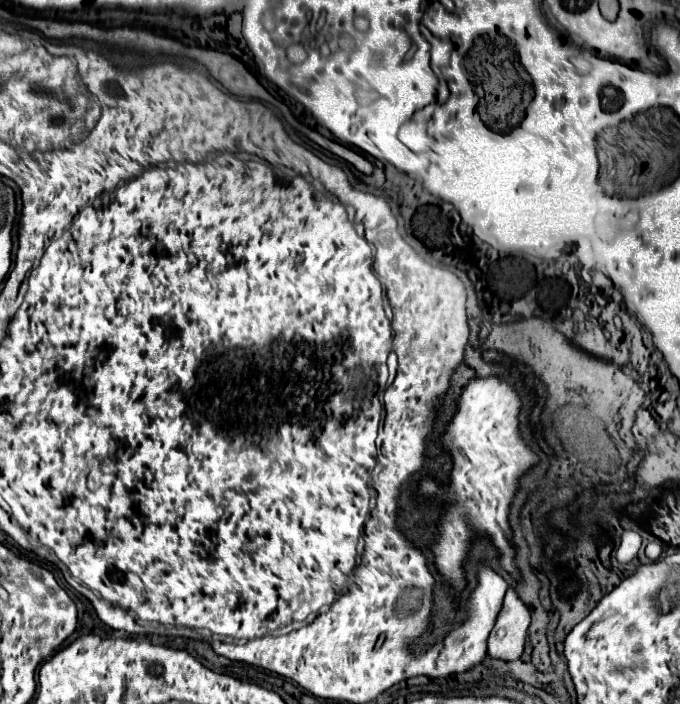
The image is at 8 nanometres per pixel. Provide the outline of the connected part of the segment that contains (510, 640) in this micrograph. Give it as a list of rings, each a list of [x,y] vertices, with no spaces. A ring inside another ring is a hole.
[[[510,586],[506,590],[496,624],[488,636],[488,654],[500,660],[516,660],[524,650],[528,626],[530,610],[518,598],[516,590]]]

